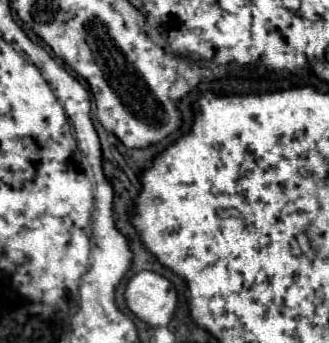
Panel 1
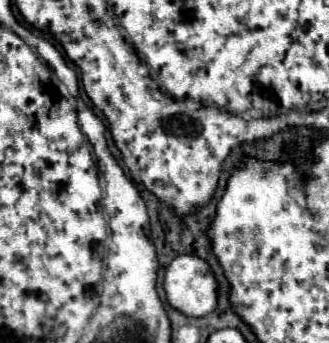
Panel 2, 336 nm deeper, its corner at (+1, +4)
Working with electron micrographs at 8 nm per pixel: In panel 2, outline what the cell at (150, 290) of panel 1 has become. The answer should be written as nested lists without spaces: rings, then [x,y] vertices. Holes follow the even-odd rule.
[[[179,255],[171,261],[171,265],[167,267],[165,273],[165,293],[167,293],[167,301],[181,311],[183,315],[189,317],[205,317],[211,311],[217,309],[217,279],[209,267],[207,261],[203,261],[197,255]]]

